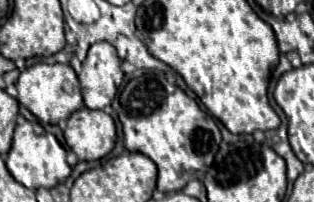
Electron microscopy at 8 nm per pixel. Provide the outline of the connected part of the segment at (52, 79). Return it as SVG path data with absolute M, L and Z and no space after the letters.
M36 63L20 73L20 77L16 81L16 89L18 89L16 99L20 101L20 105L24 105L42 123L56 125L58 121L68 119L76 109L83 106L80 83L70 65Z

